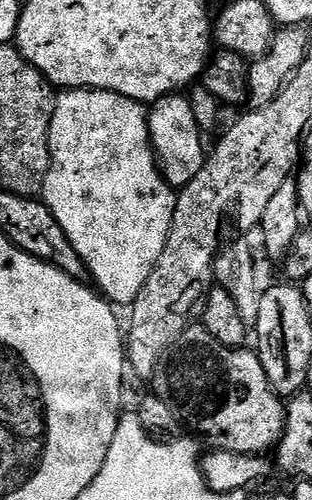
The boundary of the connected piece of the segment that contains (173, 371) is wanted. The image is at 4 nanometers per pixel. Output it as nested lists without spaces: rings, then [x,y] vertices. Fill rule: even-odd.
[[[200,324],[187,325],[180,344],[166,349],[152,385],[153,393],[176,412],[183,427],[199,439],[207,438],[214,450],[265,455],[286,432],[286,406],[272,388],[257,353],[220,344]]]

